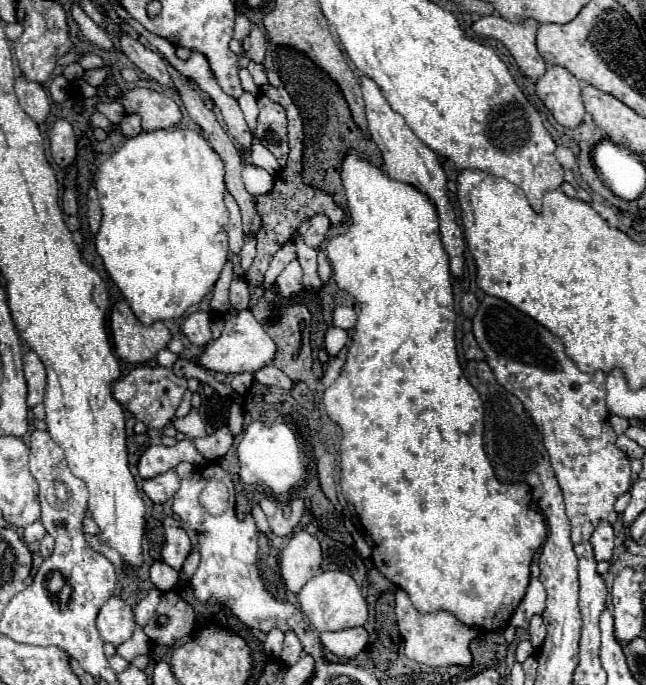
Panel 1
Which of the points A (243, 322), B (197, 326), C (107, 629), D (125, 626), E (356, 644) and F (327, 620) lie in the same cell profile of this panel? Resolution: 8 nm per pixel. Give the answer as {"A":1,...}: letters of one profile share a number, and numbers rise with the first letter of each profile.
{"A":1,"B":2,"C":3,"D":3,"E":4,"F":5}

